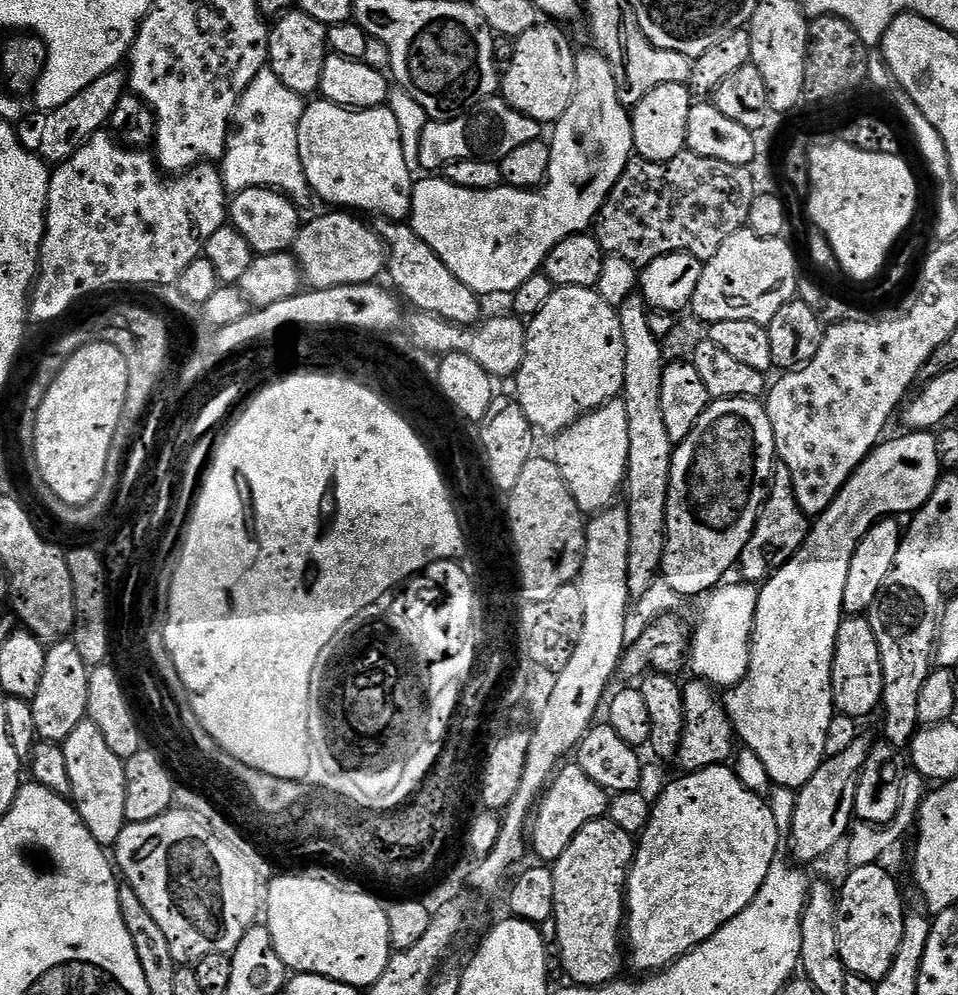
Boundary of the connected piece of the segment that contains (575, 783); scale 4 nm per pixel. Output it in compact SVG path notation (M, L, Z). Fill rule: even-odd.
M575 762L565 763L553 776L534 812L534 821L530 826L530 848L536 851L535 859L555 862L562 858L566 846L570 846L582 826L607 817L609 799L610 793L590 779Z

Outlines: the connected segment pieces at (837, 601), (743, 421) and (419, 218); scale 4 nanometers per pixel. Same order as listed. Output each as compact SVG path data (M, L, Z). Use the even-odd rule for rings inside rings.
M911 430L903 433L897 440L885 439L876 445L869 452L867 458L854 470L854 474L846 482L846 486L842 486L842 490L838 494L838 498L834 498L834 502L825 510L820 517L809 527L808 537L802 547L796 552L794 558L790 558L790 562L786 562L786 566L782 566L772 577L764 581L760 588L760 597L758 598L758 610L756 611L756 625L752 631L752 657L750 658L750 666L748 667L747 678L734 688L727 689L723 695L724 709L731 719L733 731L737 739L745 747L751 749L758 758L762 759L762 764L766 766L767 773L770 774L773 785L782 788L790 788L799 790L814 776L814 772L823 764L826 754L826 733L828 733L830 722L836 715L835 704L833 702L833 666L834 650L836 649L836 639L838 638L838 630L840 629L840 621L845 619L846 613L844 603L842 602L842 594L846 594L846 574L850 574L850 558L856 553L858 542L866 534L866 530L870 530L870 526L874 526L882 518L900 518L903 512L907 514L915 514L920 509L922 503L922 492L920 496L920 440L921 433Z
M759 399L712 400L702 418L698 418L692 433L682 443L675 445L668 491L668 533L662 578L675 590L677 596L703 597L725 579L723 576L731 568L733 571L737 567L742 550L756 529L760 509L768 499L777 463L774 426L770 426L768 409Z
M595 50L580 52L576 58L576 93L572 105L561 120L554 125L556 133L550 136L552 157L548 179L539 190L501 186L490 190L470 190L451 184L443 178L417 179L412 186L412 229L421 236L446 266L470 290L481 297L496 296L499 292L511 294L535 272L541 271L544 260L562 242L571 236L587 233L595 225L608 196L614 190L618 178L633 159L632 118L629 109L620 103L618 86L610 70L610 62Z

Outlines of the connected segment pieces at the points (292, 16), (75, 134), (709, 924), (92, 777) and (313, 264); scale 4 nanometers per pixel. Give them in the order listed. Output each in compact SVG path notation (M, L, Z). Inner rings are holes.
M289 10L271 25L268 34L267 67L271 68L274 74L278 74L282 86L294 90L294 94L312 98L319 93L322 66L329 54L328 29L322 22L310 18L310 14Z
M115 68L92 80L84 90L72 96L69 102L49 113L44 118L45 129L38 153L40 158L52 166L69 160L89 137L101 131L111 121L113 111L127 90L127 73Z
M728 766L715 768L703 768L700 772L680 774L673 784L664 788L660 797L655 797L652 806L652 817L646 826L644 835L639 837L636 846L636 859L632 861L632 869L628 872L628 887L626 889L626 944L630 949L630 964L637 968L640 974L655 974L669 968L674 962L678 962L688 952L692 952L706 942L714 933L726 926L730 918L742 914L750 902L762 890L762 882L766 882L766 874L770 874L770 866L774 862L777 852L781 851L782 838L778 834L778 826L774 822L774 814L770 810L768 800L763 796L754 794L736 777L735 771Z
M85 718L63 742L66 754L66 770L70 770L70 786L72 787L71 803L82 818L86 830L102 846L115 846L118 834L122 834L126 814L126 770L124 761L110 750L106 738L94 722Z
M330 210L301 225L292 255L309 289L330 289L338 285L375 283L386 270L386 249L379 233L366 226L357 215Z

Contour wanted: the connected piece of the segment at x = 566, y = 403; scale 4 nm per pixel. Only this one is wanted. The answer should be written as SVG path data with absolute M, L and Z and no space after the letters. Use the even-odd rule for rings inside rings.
M557 288L554 294L550 294L546 306L542 306L542 310L538 310L538 314L527 321L526 327L528 330L526 358L522 358L522 366L516 371L514 377L514 383L516 383L514 399L522 406L522 414L526 414L526 418L532 423L533 429L537 433L552 432L551 434L559 434L565 432L585 412L592 412L595 408L601 408L603 404L608 404L623 393L624 371L626 370L626 342L622 342L620 313L610 303L601 298L596 288Z

